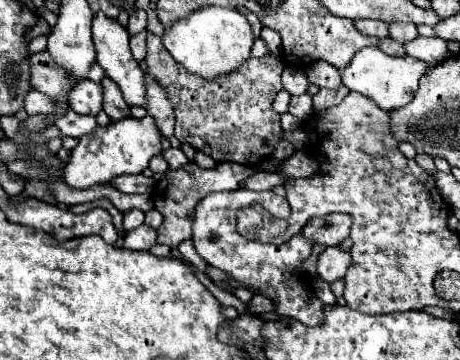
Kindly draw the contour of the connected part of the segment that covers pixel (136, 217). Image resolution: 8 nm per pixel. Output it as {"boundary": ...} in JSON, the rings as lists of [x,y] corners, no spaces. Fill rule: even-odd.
{"boundary":[[[139,209],[125,211],[125,213],[123,213],[123,227],[125,227],[125,231],[131,231],[131,229],[139,227],[139,225],[143,223],[143,217],[145,217],[145,213],[139,211]]]}

